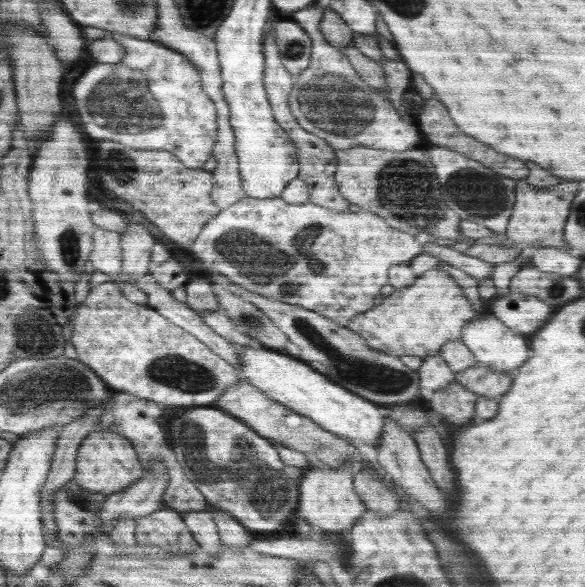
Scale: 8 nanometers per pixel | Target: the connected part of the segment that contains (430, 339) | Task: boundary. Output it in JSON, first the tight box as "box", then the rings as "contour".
{"box":[346,269,477,359],"contour":[[[434,269],[417,277],[411,286],[407,286],[403,290],[394,290],[383,299],[383,304],[373,306],[371,310],[353,317],[346,327],[354,334],[361,336],[368,348],[375,352],[395,354],[398,357],[419,356],[423,359],[427,356],[437,356],[441,352],[441,348],[449,342],[461,341],[461,330],[465,324],[469,324],[477,316],[477,312],[463,294],[463,288],[447,272]]]}

